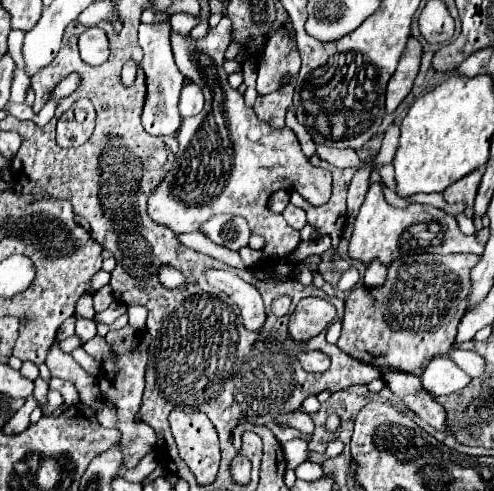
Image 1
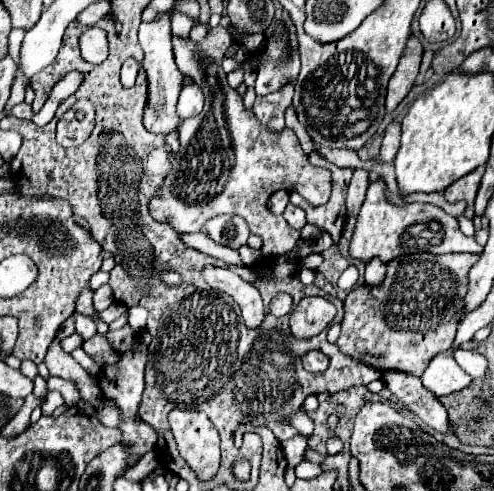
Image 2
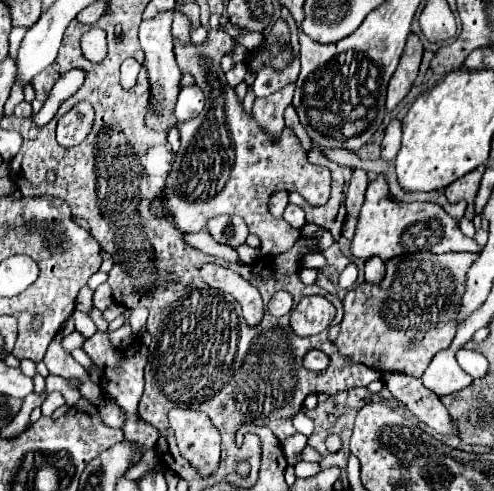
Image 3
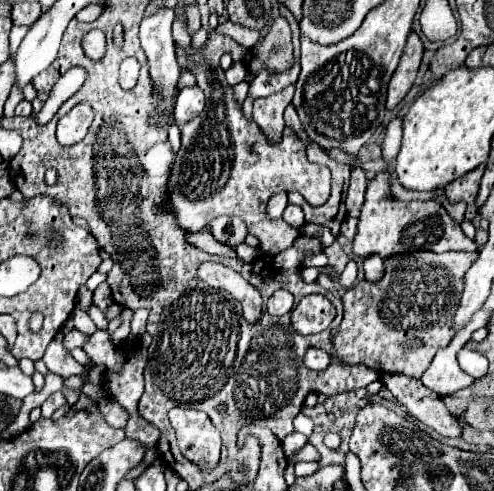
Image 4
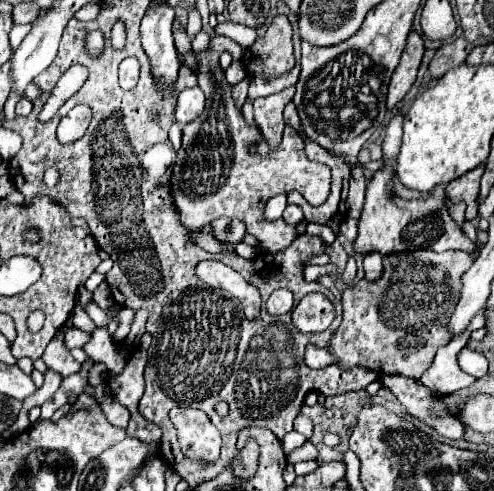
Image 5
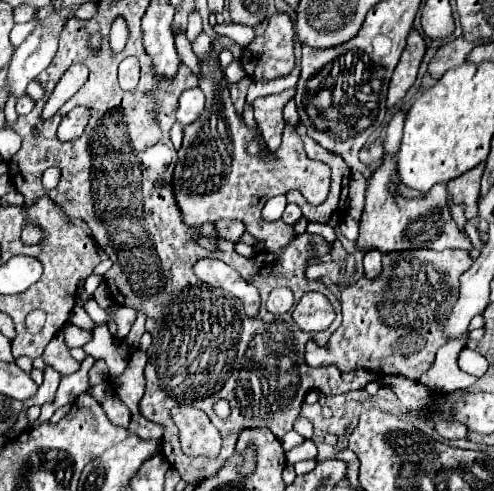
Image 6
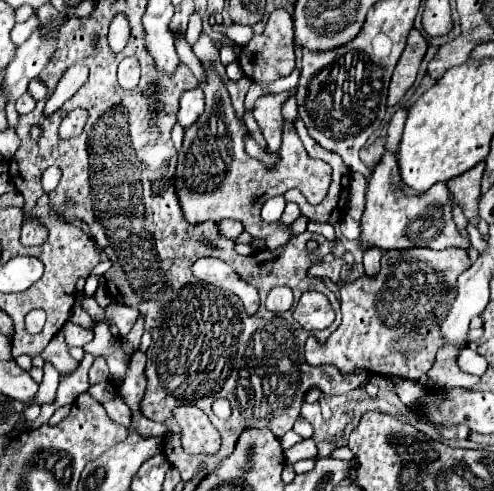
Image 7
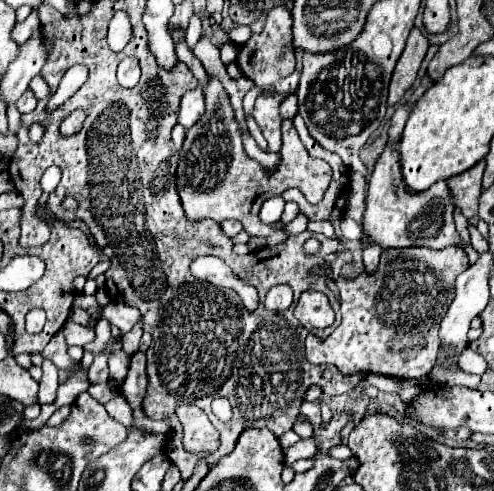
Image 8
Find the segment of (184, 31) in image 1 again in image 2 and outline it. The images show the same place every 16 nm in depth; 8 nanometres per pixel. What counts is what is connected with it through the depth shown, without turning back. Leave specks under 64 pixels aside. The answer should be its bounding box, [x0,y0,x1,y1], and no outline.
[172,12,192,40]

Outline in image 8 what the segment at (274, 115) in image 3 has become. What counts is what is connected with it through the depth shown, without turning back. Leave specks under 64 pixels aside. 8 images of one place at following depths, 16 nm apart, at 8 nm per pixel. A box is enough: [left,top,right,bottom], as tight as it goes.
[254,96,282,152]

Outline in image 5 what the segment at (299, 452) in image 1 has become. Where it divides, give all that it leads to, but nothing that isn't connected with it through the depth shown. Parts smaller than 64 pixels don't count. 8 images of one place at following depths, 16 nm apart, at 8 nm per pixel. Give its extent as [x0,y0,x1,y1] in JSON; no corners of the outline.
[282,432,306,452]

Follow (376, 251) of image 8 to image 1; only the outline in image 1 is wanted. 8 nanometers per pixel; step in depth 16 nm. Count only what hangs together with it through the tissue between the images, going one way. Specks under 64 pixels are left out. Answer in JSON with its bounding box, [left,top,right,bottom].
[364,260,386,286]

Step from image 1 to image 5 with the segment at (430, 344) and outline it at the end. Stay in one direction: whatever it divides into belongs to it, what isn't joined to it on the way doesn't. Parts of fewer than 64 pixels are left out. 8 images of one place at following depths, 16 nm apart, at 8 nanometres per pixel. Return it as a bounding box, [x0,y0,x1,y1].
[306,250,472,380]

